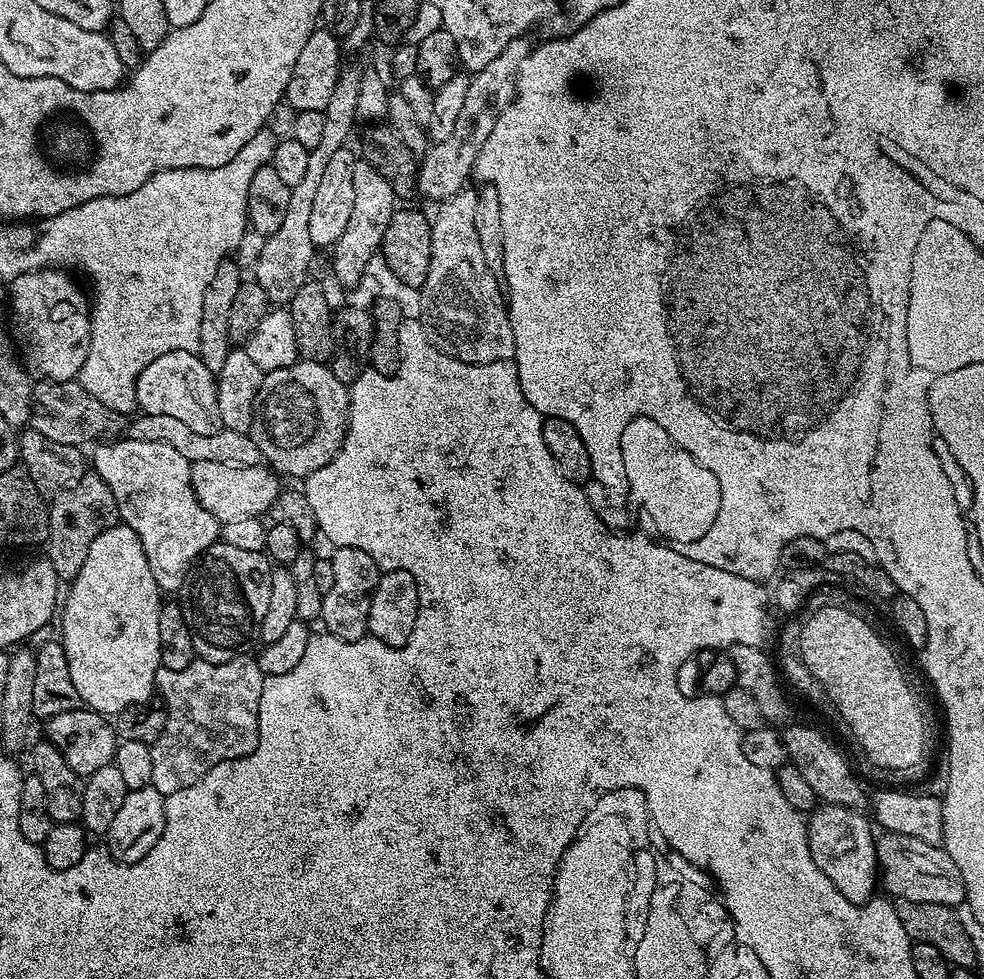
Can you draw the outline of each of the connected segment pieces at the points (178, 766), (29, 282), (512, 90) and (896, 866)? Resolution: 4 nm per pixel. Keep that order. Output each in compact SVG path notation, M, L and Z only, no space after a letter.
M248 654L221 664L197 658L186 670L160 667L156 671L155 691L168 717L166 730L150 746L154 758L151 787L164 797L169 796L206 778L218 762L249 756L260 737L258 702L265 679L256 659Z
M59 267L23 272L10 282L12 324L15 347L37 381L75 380L86 360L91 342L90 302L84 292Z
M519 36L494 58L494 62L482 66L482 70L471 73L470 90L466 90L466 103L458 114L458 126L450 138L433 143L428 151L419 157L416 169L416 192L424 195L431 202L439 202L461 192L469 183L468 175L473 175L478 158L478 150L490 138L491 131L498 122L505 108L516 97L518 74L522 62L531 54L534 44L528 36Z
M881 831L876 836L876 859L878 876L882 888L892 894L893 899L933 903L957 908L967 899L965 879L958 865L947 851L939 845L924 842L910 835Z

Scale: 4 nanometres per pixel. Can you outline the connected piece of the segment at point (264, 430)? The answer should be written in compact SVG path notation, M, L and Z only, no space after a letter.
M297 359L290 366L282 366L282 370L274 370L264 374L264 381L258 390L258 398L254 402L254 418L252 419L251 437L254 446L258 446L263 463L281 477L309 476L314 470L322 470L326 462L330 462L338 454L348 433L348 411L350 410L350 388L332 373L327 363L319 364L309 360Z

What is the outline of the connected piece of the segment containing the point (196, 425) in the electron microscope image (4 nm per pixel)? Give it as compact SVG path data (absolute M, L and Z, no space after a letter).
M173 350L146 366L137 378L135 407L145 416L167 414L178 418L194 434L214 434L222 428L215 375L195 352Z

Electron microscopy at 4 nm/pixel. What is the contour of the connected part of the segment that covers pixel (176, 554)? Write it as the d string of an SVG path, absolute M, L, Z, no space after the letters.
M121 438L113 444L97 443L90 460L99 465L100 472L104 473L105 480L112 484L118 502L120 523L130 526L134 534L138 534L138 542L142 542L142 550L146 550L146 562L150 562L150 574L154 574L154 582L158 582L161 593L176 592L185 587L186 581L201 554L217 543L220 535L221 521L210 514L198 502L192 489L192 464L174 446L166 446L166 442L142 442Z

